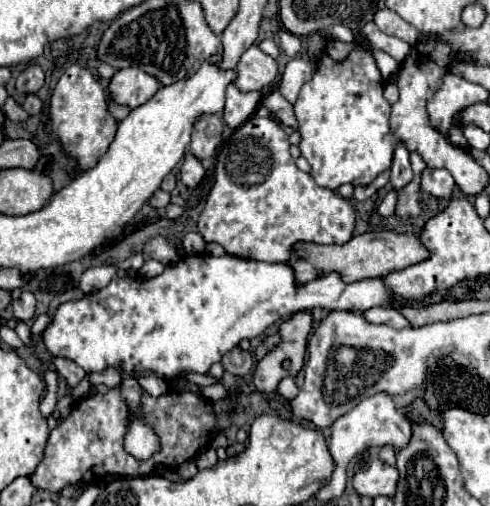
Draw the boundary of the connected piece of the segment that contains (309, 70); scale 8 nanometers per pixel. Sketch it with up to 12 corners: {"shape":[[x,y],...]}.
{"shape":[[301,57],[285,65],[279,93],[295,103],[301,87],[313,77],[315,63]]}

